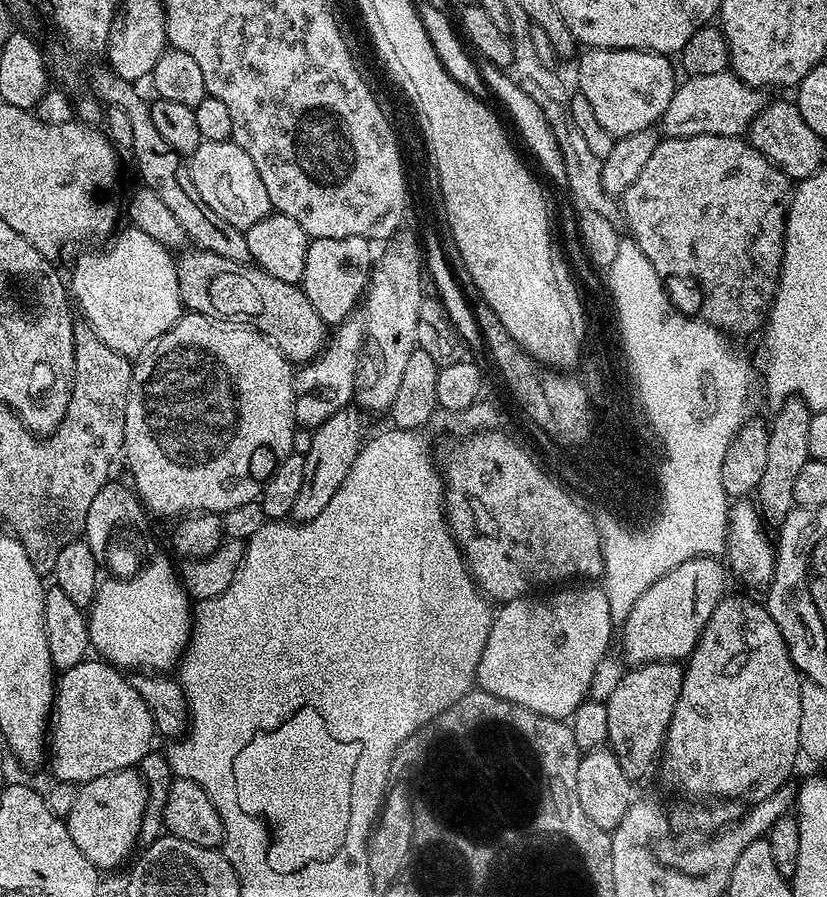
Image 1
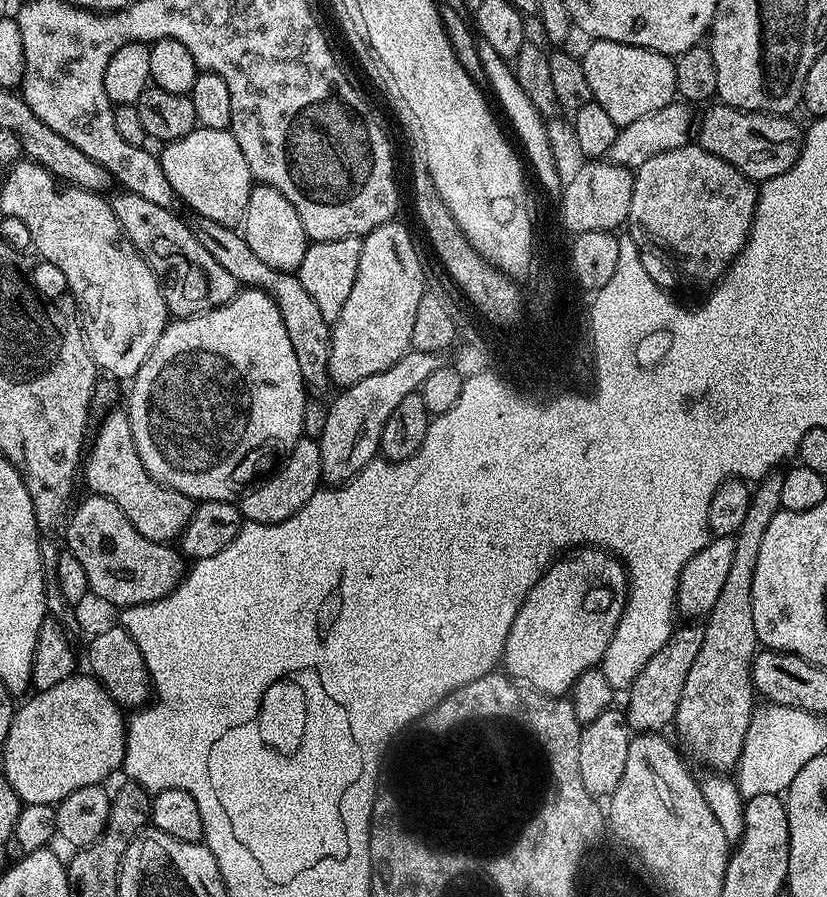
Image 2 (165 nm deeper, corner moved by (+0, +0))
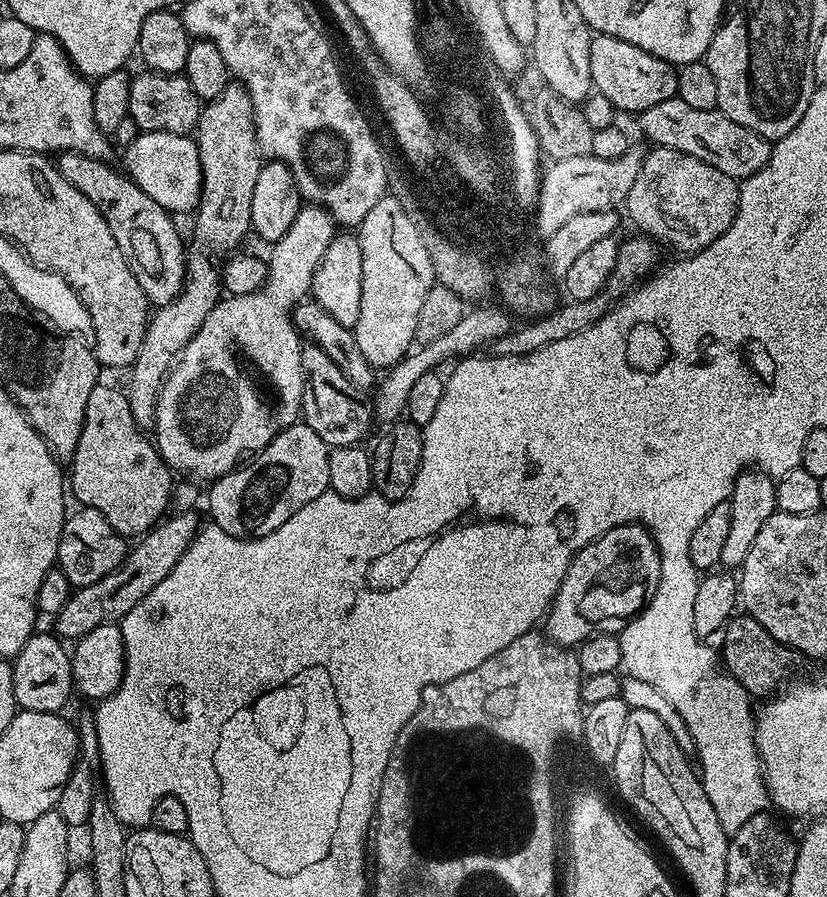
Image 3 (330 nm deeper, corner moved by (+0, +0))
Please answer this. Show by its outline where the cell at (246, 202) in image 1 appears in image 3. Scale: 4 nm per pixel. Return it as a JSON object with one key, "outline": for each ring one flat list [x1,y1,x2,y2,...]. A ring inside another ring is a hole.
{"outline":[[140,132,134,142,122,148,123,171,154,202,158,202,169,213,191,213,200,203,202,166,195,139,191,135,179,136,165,132]]}

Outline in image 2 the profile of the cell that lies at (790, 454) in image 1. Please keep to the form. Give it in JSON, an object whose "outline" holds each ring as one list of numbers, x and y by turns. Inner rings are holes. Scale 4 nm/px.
{"outline":[[769,474,755,485,750,510,746,510,746,518,734,537,734,559,731,560,730,570,726,573,726,582,718,593,718,602,714,602,712,611,708,613,702,626,702,650,698,650,698,658,694,658,694,666,690,666,686,674,686,686,682,686,682,699,676,707,674,728,677,728,694,755,709,764,712,767,709,769,720,774,731,773,740,760,752,714,756,709,756,702,752,698,752,662,758,651,754,630,754,570,758,566,758,549,762,547,766,526,770,526,770,518,774,518,774,514,781,511,781,498,782,475]]}

